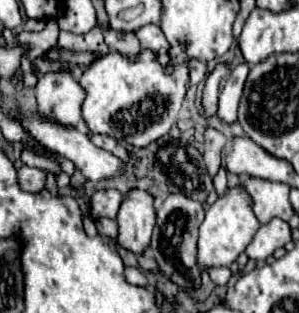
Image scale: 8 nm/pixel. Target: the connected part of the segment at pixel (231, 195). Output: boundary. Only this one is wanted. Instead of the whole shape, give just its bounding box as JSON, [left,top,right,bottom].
[197,185,259,271]

